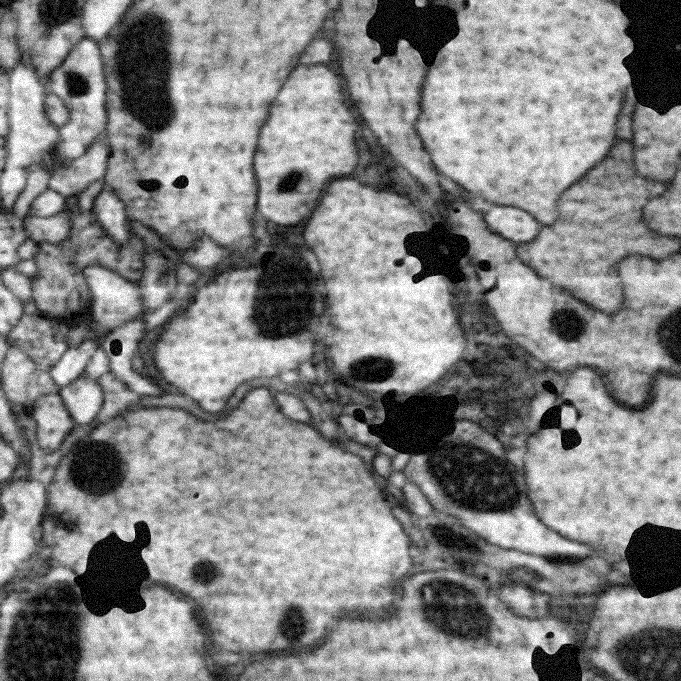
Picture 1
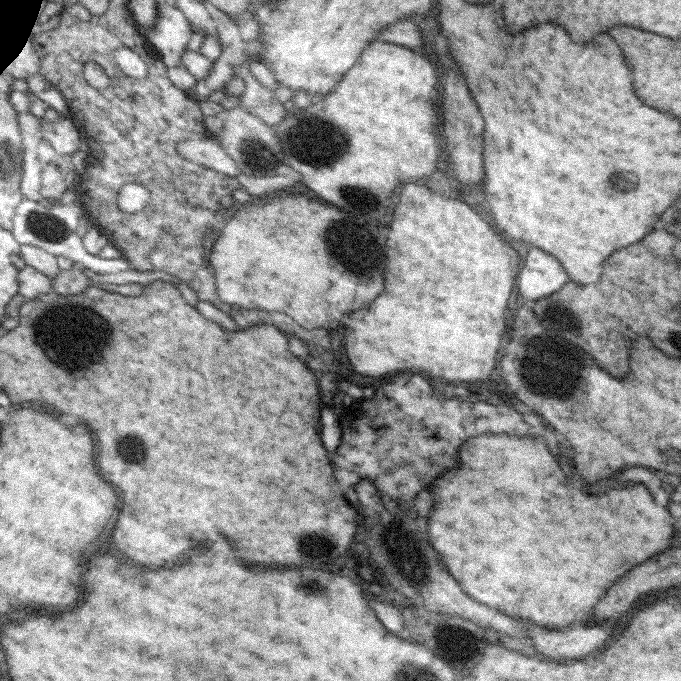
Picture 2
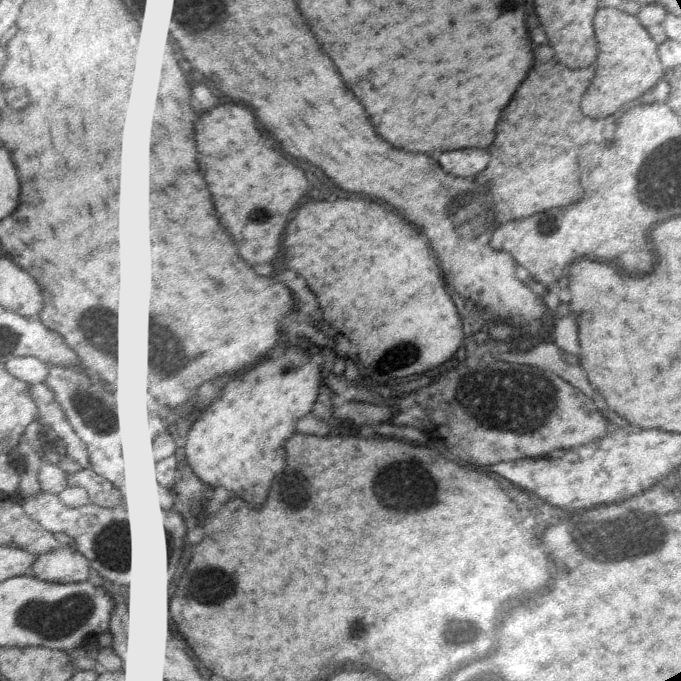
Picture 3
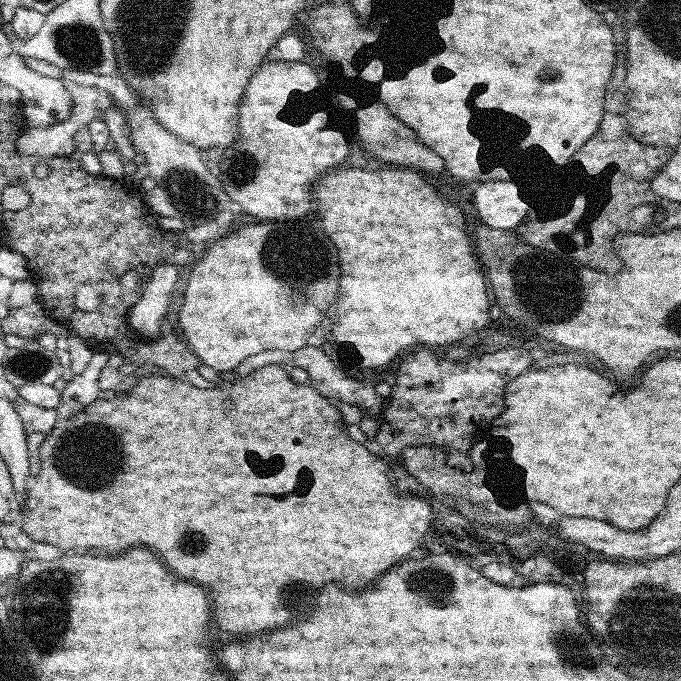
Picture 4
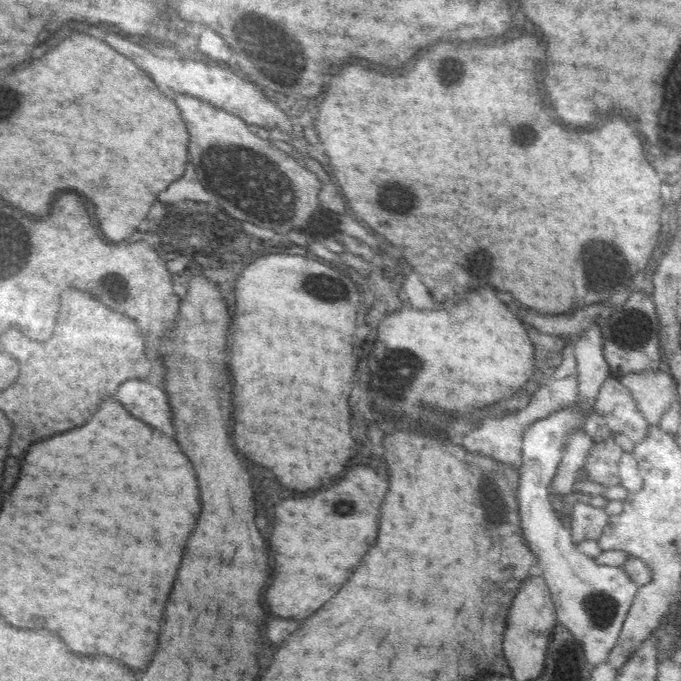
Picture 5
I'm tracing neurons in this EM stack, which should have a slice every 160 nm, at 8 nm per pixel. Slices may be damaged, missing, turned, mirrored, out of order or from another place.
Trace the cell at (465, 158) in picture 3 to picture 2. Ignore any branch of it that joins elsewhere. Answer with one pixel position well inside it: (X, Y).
(541, 275)

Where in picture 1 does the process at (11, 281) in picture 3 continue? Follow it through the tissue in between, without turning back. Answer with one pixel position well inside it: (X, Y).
(80, 80)

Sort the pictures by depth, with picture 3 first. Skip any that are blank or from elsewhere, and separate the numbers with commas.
3, 5, 1, 4, 2

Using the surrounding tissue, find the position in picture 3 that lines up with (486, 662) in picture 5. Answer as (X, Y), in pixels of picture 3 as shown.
(3, 204)

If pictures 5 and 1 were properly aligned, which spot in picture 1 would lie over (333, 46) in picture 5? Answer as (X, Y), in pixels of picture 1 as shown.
(405, 639)

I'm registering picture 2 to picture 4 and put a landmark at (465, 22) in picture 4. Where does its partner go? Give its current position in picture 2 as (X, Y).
(577, 107)

